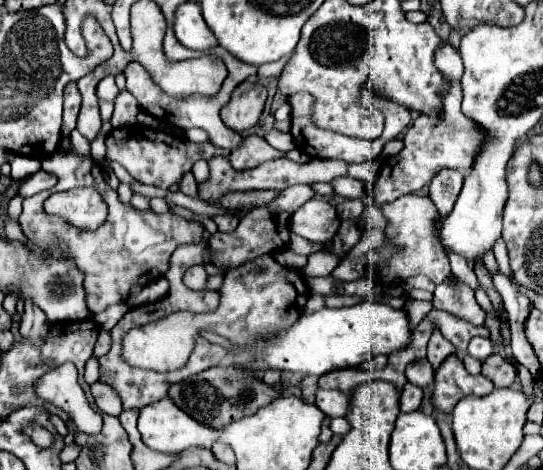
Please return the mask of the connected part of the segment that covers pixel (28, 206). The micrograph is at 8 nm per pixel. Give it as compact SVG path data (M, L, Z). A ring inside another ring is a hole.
M72 154L68 156L70 156L70 166L68 164L62 166L62 190L72 190L82 186L98 188L96 184L100 184L98 192L108 204L106 222L96 232L68 228L68 224L64 224L60 218L44 214L42 202L48 198L46 196L48 192L40 192L24 200L20 226L32 244L52 250L54 254L64 254L66 258L76 262L78 270L84 272L86 304L94 314L98 314L110 304L124 302L134 284L138 282L148 284L158 276L162 276L168 270L168 258L176 250L176 246L198 242L200 238L204 238L204 228L198 222L176 218L172 212L168 214L140 212L140 210L134 210L132 206L118 204L118 194L102 180L102 170L92 158L80 158Z

